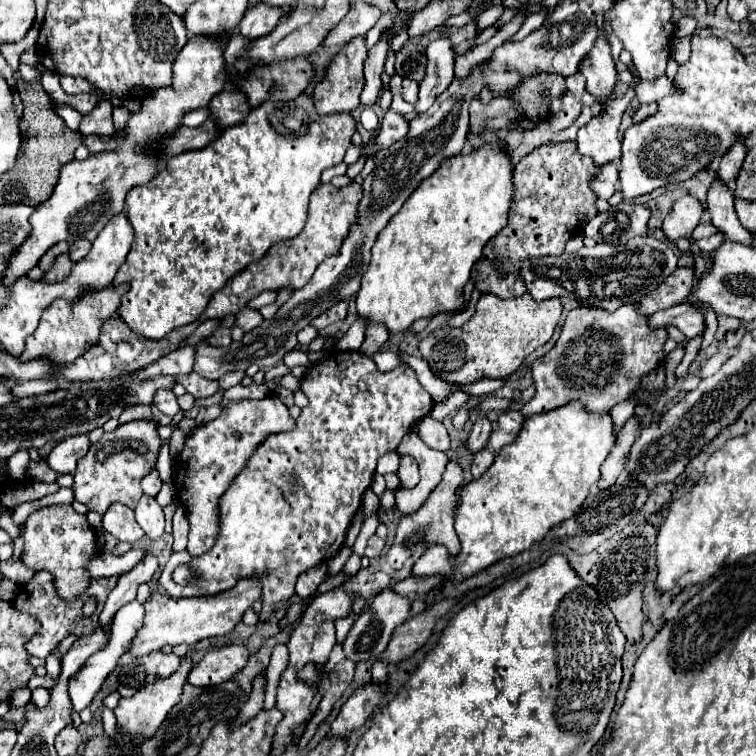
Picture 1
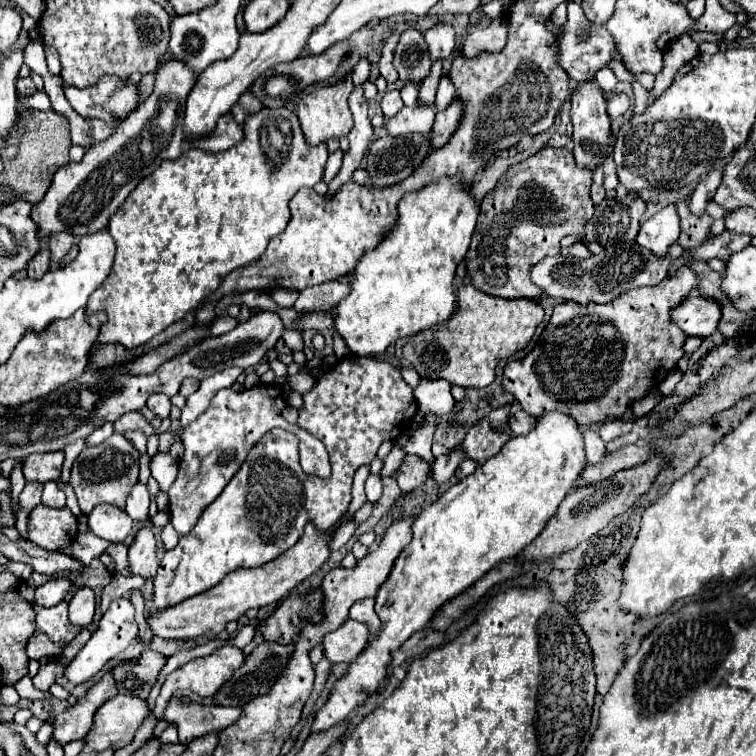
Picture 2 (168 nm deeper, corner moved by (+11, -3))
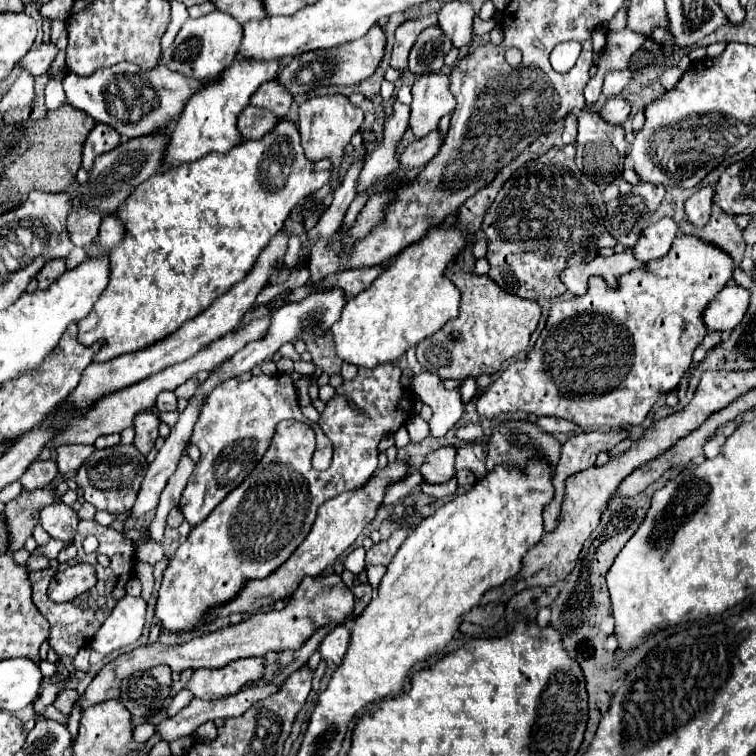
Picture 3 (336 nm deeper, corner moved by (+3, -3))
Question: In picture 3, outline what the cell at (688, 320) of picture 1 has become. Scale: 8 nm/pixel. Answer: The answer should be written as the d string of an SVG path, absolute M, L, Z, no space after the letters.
M727 285L717 297L709 303L703 313L705 325L709 331L733 331L747 313L751 291L741 285Z

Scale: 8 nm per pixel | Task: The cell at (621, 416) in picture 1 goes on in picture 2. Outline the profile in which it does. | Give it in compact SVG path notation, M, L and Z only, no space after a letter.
M587 429L585 431L585 453L587 453L587 461L589 463L597 463L597 461L601 461L601 457L605 457L605 443L603 443L603 439L599 437L599 433L597 431L593 431L593 429Z

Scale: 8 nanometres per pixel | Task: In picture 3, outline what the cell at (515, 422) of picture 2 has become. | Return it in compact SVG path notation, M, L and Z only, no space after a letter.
M539 417L537 425L547 433L571 433L577 429L575 423L565 421L565 419L557 419L557 417Z

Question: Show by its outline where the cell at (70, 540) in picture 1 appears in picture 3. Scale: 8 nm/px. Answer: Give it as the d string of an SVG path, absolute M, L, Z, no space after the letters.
M53 503L47 505L41 511L41 525L43 529L53 537L53 539L63 539L63 541L73 541L75 529L79 525L77 513L67 507L65 503Z

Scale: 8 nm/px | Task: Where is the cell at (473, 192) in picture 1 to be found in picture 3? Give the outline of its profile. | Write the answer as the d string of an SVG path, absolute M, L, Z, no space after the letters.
M433 227L421 241L409 245L397 257L393 257L387 263L385 273L381 273L369 289L351 297L341 313L341 319L333 323L331 335L337 357L345 363L353 363L355 367L373 369L381 363L397 361L409 347L415 347L425 337L437 333L449 319L455 319L459 315L459 289L443 273L447 265L453 261L453 257L457 257L463 245L465 245L465 233L451 227L447 229Z

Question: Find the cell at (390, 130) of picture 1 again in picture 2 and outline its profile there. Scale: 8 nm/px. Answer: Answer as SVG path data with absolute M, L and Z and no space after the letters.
M403 107L397 115L385 117L383 127L387 135L407 135L407 133L429 133L433 127L435 109L431 107Z

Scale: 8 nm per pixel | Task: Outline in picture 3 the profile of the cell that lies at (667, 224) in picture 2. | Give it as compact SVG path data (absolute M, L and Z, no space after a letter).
M663 217L661 221L657 221L655 225L649 225L639 235L639 241L631 251L643 263L651 259L661 259L671 249L671 241L677 235L677 231L679 231L677 223L671 217Z

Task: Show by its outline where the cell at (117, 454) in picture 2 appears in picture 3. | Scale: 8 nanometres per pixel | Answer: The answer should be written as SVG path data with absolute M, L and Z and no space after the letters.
M115 445L109 449L95 449L91 457L79 467L75 481L83 491L85 501L95 505L95 509L109 513L123 513L133 509L139 485L145 477L145 469L147 461L133 445Z

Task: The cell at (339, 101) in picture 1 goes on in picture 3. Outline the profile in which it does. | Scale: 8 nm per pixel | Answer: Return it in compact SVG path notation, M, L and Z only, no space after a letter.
M325 95L313 97L299 105L299 135L305 157L309 161L329 159L331 161L331 185L339 185L339 165L345 155L345 145L351 141L351 135L359 131L363 121L363 111L349 103L343 95Z

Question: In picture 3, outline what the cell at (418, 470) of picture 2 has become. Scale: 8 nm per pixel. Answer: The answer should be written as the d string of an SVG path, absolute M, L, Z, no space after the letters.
M447 445L429 453L421 465L421 473L427 483L447 483L455 477L455 455L457 447Z

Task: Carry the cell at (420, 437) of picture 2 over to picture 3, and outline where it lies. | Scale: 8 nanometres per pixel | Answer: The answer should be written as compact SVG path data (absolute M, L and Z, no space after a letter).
M423 371L413 377L413 393L433 409L433 417L429 421L431 435L445 435L463 415L463 401L459 389L447 391L441 385L441 379L435 373Z

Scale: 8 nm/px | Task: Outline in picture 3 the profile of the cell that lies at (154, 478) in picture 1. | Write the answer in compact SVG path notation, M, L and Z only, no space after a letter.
M139 413L133 421L135 425L135 441L133 445L147 455L153 449L155 439L159 437L159 417L153 413Z

